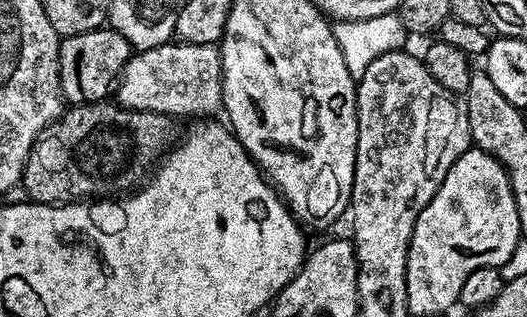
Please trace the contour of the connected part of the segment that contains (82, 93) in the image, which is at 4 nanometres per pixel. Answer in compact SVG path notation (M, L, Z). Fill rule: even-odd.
M109 27L84 31L84 35L61 38L58 43L58 74L63 98L70 105L95 105L98 101L107 100L130 56L132 56L132 46L128 43L128 39L124 39L124 35Z

